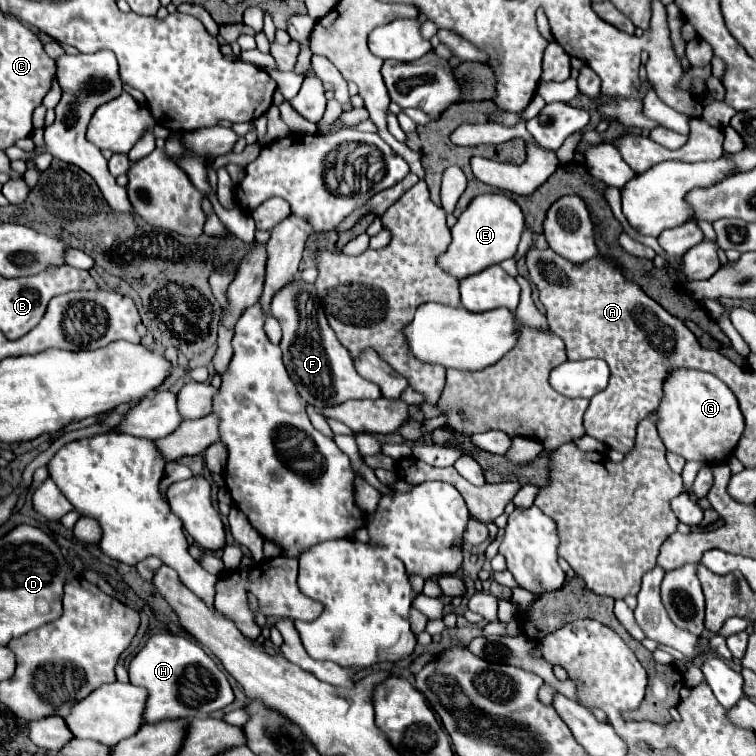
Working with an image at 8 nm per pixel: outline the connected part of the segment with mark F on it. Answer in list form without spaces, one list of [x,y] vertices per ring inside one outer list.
[[[300,273],[296,275],[294,283],[290,283],[290,287],[284,287],[272,299],[270,311],[272,311],[272,317],[276,317],[282,327],[280,349],[284,353],[284,365],[304,401],[322,409],[322,407],[344,403],[348,399],[382,397],[380,389],[374,383],[362,379],[356,373],[348,349],[336,339],[334,331],[330,329],[326,321],[326,315],[322,311],[322,303],[318,303],[314,285],[304,283],[300,279]]]

